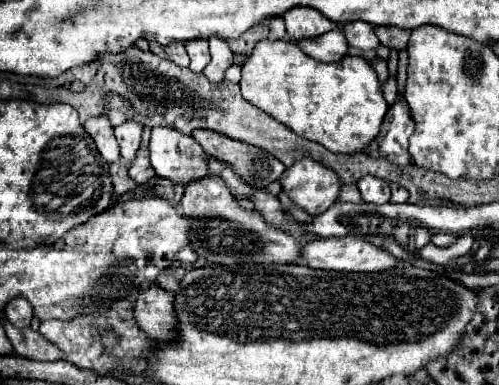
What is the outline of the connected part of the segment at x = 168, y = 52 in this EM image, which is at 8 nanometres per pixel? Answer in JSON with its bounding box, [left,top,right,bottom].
[151,41,189,67]

